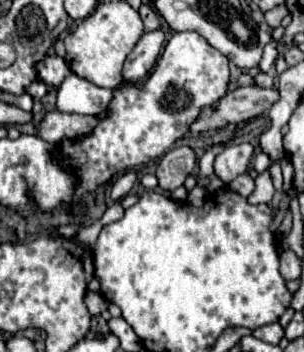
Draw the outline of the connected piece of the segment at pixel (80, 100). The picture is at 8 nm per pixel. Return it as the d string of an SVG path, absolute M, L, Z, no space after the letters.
M75 74L57 88L57 110L69 114L99 114L111 100L113 90L99 88Z

